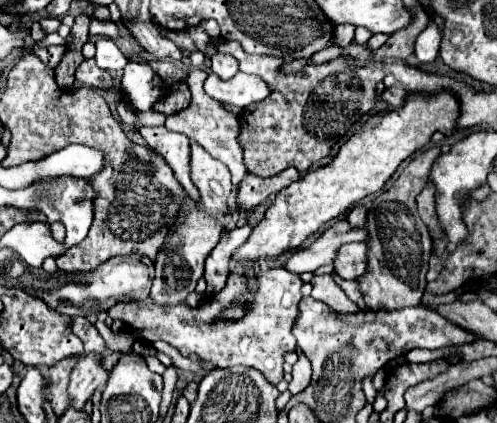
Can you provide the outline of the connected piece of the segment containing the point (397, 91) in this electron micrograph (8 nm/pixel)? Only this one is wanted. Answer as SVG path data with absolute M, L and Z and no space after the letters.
M397 86L385 88L383 94L381 94L381 100L385 100L393 108L399 108L403 104L403 98L405 98L405 90L403 88L397 88Z

